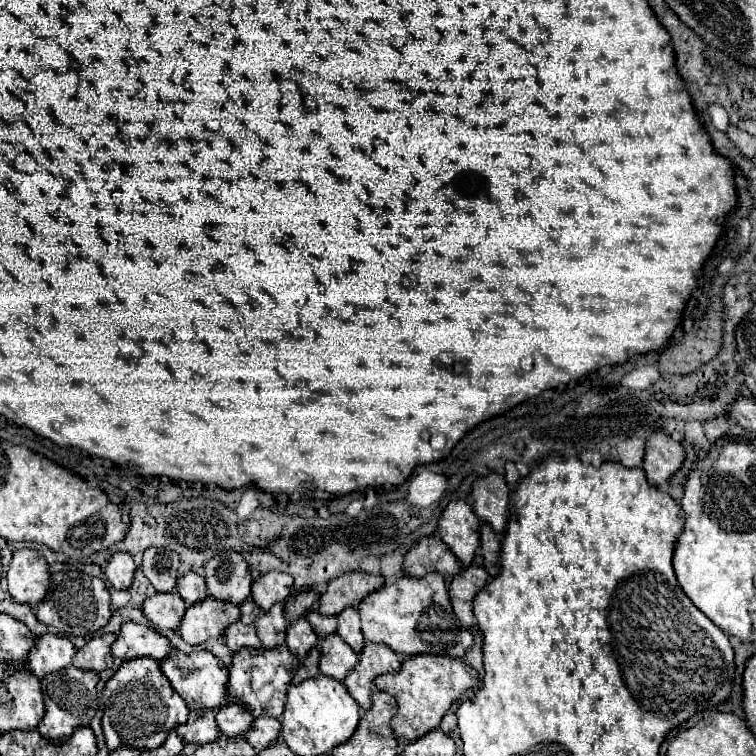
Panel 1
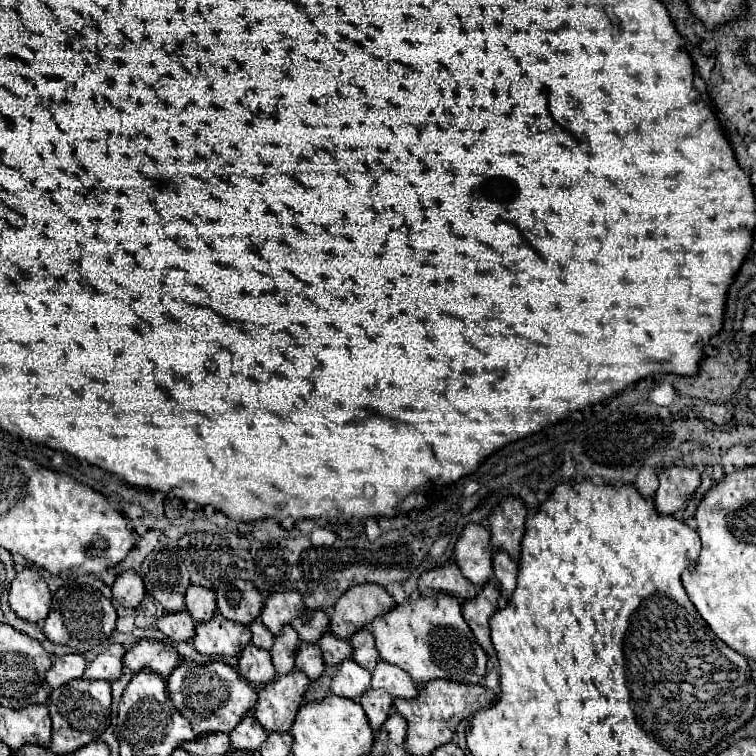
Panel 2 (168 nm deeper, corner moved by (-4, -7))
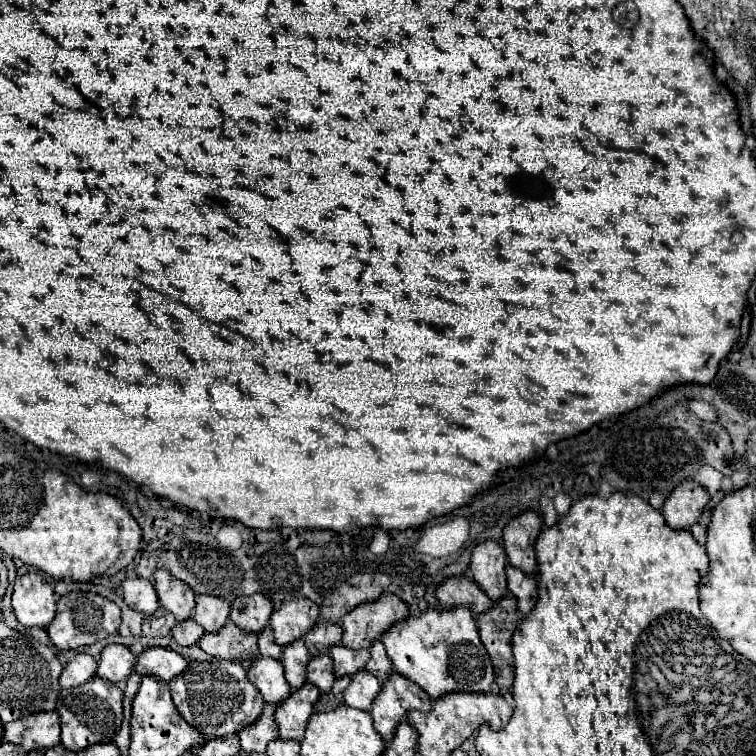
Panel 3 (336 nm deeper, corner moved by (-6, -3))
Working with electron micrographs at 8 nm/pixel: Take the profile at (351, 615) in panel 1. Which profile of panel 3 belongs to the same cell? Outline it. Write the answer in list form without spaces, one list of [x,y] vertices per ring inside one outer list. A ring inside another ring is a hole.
[[[374,642],[374,644],[372,644],[370,660],[366,662],[366,670],[368,670],[370,674],[374,674],[380,682],[384,682],[384,680],[390,676],[390,672],[392,672],[392,662],[390,662],[390,658],[388,658],[382,642]]]

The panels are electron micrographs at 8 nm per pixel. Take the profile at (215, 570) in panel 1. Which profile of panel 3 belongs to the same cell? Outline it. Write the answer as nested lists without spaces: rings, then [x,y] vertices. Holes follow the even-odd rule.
[[[262,594],[238,596],[230,602],[230,620],[246,632],[264,630],[268,626],[270,614],[272,614],[272,602]]]

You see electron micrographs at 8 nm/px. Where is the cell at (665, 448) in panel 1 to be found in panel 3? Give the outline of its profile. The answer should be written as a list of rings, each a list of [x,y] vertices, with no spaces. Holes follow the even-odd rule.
[[[684,480],[680,482],[680,486],[676,486],[676,490],[672,490],[672,496],[666,498],[662,506],[662,516],[666,518],[666,524],[674,530],[688,528],[698,522],[708,500],[710,494],[702,484],[694,480]]]

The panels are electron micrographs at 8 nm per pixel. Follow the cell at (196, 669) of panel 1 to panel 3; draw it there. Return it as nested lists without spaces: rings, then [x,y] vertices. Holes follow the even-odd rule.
[[[190,660],[188,670],[170,682],[172,700],[184,720],[194,726],[206,740],[222,738],[228,734],[240,732],[240,728],[252,724],[260,718],[264,708],[264,698],[260,698],[260,690],[252,686],[246,676],[246,670],[238,662],[230,660]]]

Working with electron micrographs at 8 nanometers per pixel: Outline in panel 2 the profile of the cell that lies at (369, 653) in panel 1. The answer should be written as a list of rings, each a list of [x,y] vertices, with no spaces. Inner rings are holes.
[[[378,662],[376,670],[372,672],[372,686],[360,698],[360,704],[366,710],[372,730],[378,732],[390,716],[396,698],[414,700],[416,696],[418,688],[404,670],[398,670],[398,666],[390,666],[388,662]]]

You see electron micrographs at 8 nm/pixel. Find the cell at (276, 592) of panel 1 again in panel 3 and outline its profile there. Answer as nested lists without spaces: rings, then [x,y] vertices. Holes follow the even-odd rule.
[[[292,598],[282,602],[280,608],[274,608],[270,618],[276,642],[286,646],[302,638],[318,622],[318,612],[320,608],[308,598]]]

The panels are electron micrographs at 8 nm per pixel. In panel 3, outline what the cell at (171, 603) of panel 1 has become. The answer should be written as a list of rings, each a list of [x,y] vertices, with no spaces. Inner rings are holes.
[[[188,618],[184,622],[178,622],[172,628],[172,638],[180,646],[194,646],[194,644],[198,644],[198,640],[202,638],[202,634],[204,634],[204,628],[200,624],[196,624],[192,618]]]

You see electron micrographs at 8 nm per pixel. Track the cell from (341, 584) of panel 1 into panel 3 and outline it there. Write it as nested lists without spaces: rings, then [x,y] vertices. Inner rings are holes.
[[[382,594],[372,602],[352,608],[342,618],[342,646],[350,650],[370,648],[370,644],[386,632],[394,622],[408,616],[408,606],[394,594]]]

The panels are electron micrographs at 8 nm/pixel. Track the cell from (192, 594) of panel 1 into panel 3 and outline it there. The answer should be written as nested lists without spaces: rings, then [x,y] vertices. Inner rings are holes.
[[[198,594],[196,596],[196,606],[194,606],[194,620],[206,630],[206,632],[216,632],[222,628],[228,620],[230,604],[224,598],[216,596],[206,596]]]

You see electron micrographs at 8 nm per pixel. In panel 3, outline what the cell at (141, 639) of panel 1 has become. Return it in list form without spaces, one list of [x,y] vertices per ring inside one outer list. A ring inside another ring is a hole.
[[[150,646],[140,656],[136,656],[134,670],[140,676],[156,676],[164,682],[170,682],[186,666],[188,662],[178,652],[170,648],[162,648],[162,646]]]

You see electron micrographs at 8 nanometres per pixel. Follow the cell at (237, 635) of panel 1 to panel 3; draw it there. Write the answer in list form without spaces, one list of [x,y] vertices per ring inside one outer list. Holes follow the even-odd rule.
[[[260,656],[260,658],[252,660],[252,664],[248,668],[248,680],[262,692],[264,700],[274,706],[280,704],[282,700],[286,700],[292,690],[284,678],[282,664],[276,662],[274,658]]]

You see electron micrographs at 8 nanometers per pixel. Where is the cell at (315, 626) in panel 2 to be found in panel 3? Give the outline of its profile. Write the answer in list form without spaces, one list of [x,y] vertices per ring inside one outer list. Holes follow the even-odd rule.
[[[318,622],[306,636],[304,644],[308,646],[310,654],[324,654],[330,646],[340,644],[342,628],[334,622]]]

